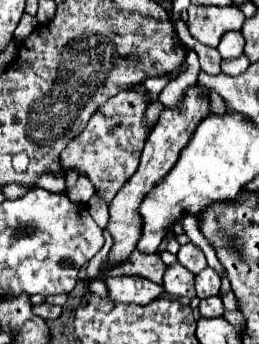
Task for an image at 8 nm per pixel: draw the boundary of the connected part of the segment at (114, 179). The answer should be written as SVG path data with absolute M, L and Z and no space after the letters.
M123 91L111 97L97 109L97 113L93 113L87 127L61 153L61 173L43 173L33 183L33 189L41 187L51 193L63 193L67 189L67 171L75 169L79 175L91 179L95 195L109 205L125 181L137 171L141 149L145 147L145 137L149 137L149 129L153 129L153 125L145 125L145 105L149 105L149 101L149 97L135 91Z

